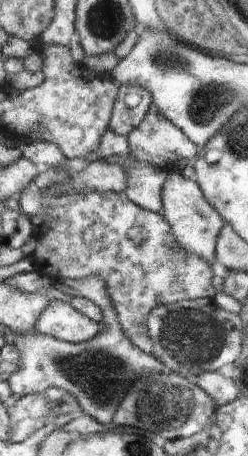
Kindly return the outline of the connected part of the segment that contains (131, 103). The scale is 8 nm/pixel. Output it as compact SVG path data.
M121 85L118 87L108 127L115 133L128 137L143 121L151 107L153 107L151 92L139 85Z

